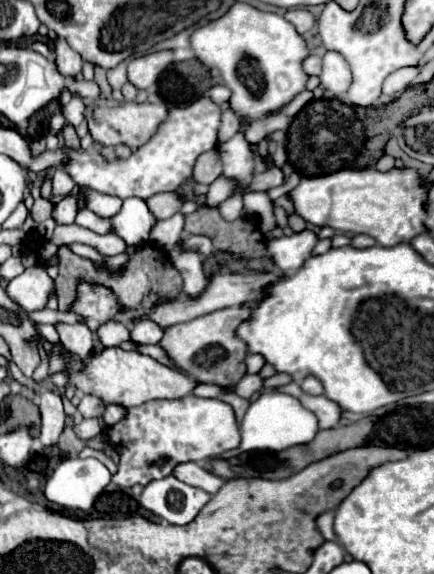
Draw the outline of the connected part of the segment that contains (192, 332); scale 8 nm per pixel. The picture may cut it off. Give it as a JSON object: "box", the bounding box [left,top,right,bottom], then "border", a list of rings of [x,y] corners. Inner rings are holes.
{"box":[160,306,250,388],"border":[[[232,306],[232,308],[216,310],[206,316],[196,318],[196,320],[190,320],[188,324],[168,326],[164,330],[164,338],[162,338],[160,346],[194,380],[214,382],[214,384],[232,388],[246,374],[244,358],[248,356],[250,350],[248,350],[246,342],[236,336],[236,328],[246,320],[250,320],[248,306]]]}

